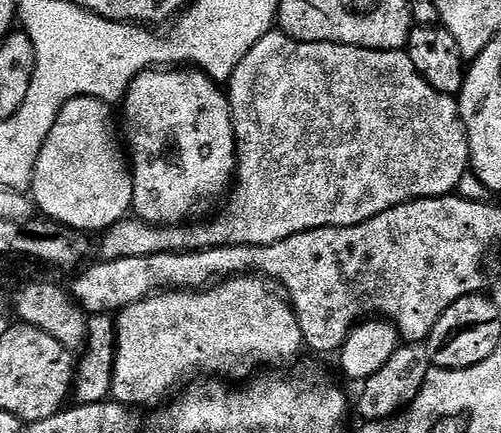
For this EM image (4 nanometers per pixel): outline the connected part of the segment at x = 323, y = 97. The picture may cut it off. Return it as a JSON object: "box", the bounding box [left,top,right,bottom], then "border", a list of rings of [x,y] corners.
{"box":[97,30,471,260],"border":[[[272,30],[265,38],[261,38],[261,42],[257,42],[257,46],[253,46],[253,50],[249,50],[249,54],[245,54],[245,58],[241,58],[241,62],[237,66],[237,70],[233,70],[229,81],[229,99],[231,101],[231,121],[235,127],[235,155],[237,163],[235,166],[235,175],[233,177],[233,187],[230,189],[229,197],[231,201],[227,204],[227,209],[220,216],[212,218],[208,224],[195,224],[199,222],[191,222],[186,226],[160,226],[158,224],[147,224],[138,218],[124,218],[118,224],[113,225],[102,233],[103,241],[98,241],[97,252],[102,259],[116,260],[117,258],[133,258],[134,256],[144,256],[145,254],[161,254],[162,252],[200,252],[206,248],[224,248],[230,244],[252,244],[253,246],[265,246],[273,242],[281,242],[285,238],[289,238],[293,234],[301,234],[305,230],[317,230],[318,228],[344,228],[345,226],[357,226],[361,222],[365,222],[369,218],[373,218],[377,214],[381,214],[390,208],[396,208],[398,204],[404,204],[410,200],[424,200],[425,198],[433,198],[434,196],[449,196],[456,191],[455,188],[463,180],[463,175],[468,175],[469,165],[471,162],[471,151],[469,150],[469,142],[467,141],[467,128],[463,124],[463,119],[459,113],[459,102],[456,97],[449,94],[441,94],[437,90],[433,90],[433,86],[429,86],[429,82],[425,82],[425,78],[421,78],[421,74],[417,70],[417,66],[413,66],[413,62],[408,58],[406,51],[386,52],[385,50],[373,50],[372,48],[358,48],[357,46],[349,46],[348,44],[302,44],[300,40],[294,40],[283,35],[278,30]]]}

